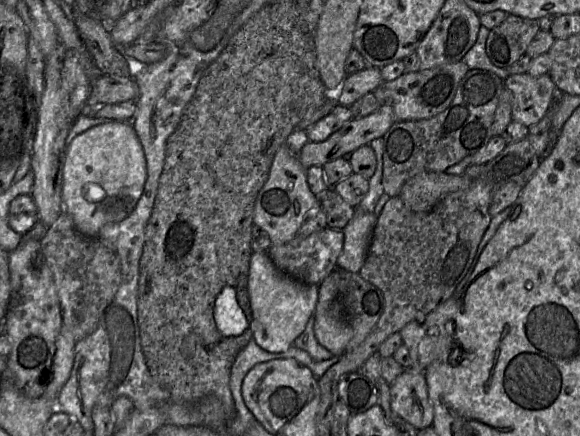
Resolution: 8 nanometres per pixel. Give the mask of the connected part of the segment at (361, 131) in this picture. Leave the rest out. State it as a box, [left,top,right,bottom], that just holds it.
[298,104,394,169]

